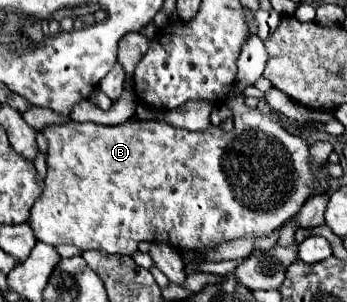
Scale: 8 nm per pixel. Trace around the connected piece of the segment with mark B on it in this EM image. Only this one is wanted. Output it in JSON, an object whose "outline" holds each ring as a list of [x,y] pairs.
{"outline":[[[233,88],[229,98],[227,98],[227,106],[233,110],[235,114],[235,128],[231,132],[225,132],[217,126],[211,126],[203,132],[191,132],[191,130],[179,130],[155,120],[129,120],[125,124],[117,124],[117,126],[99,126],[93,122],[81,124],[81,122],[65,122],[65,124],[51,124],[45,126],[41,130],[41,134],[47,138],[49,142],[49,158],[47,158],[47,176],[45,176],[45,188],[39,196],[39,200],[35,202],[35,206],[31,208],[31,218],[33,218],[33,232],[37,236],[37,240],[47,242],[47,244],[73,244],[77,246],[81,252],[85,250],[99,250],[99,252],[107,252],[107,254],[125,254],[131,256],[137,250],[137,244],[141,240],[147,242],[167,242],[171,244],[175,250],[181,250],[185,254],[201,254],[205,250],[211,250],[211,246],[219,246],[223,242],[231,242],[231,240],[239,240],[239,238],[261,238],[261,236],[269,236],[275,228],[279,228],[281,224],[285,224],[291,216],[295,216],[301,206],[305,204],[305,200],[311,196],[313,192],[313,184],[315,178],[319,178],[323,182],[323,186],[327,188],[327,170],[321,168],[319,176],[313,174],[311,164],[309,164],[309,146],[299,138],[289,134],[287,130],[283,130],[277,122],[273,122],[269,116],[265,116],[259,110],[247,108],[243,94]]]}

